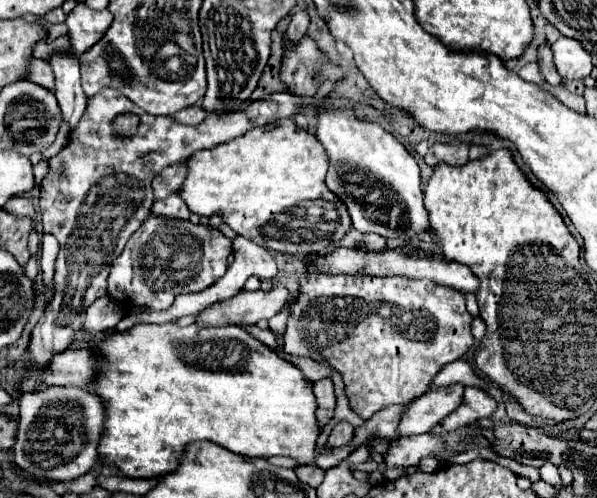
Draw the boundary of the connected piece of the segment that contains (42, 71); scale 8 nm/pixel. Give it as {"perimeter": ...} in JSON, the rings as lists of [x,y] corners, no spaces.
{"perimeter":[[[36,57],[28,59],[28,79],[38,83],[38,85],[44,85],[50,91],[54,89],[52,69],[48,69],[48,63],[42,61],[42,59],[36,59]]]}

